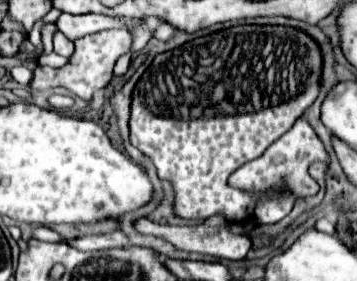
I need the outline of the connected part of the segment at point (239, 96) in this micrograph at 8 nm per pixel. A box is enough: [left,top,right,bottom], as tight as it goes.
[130,26,322,222]

